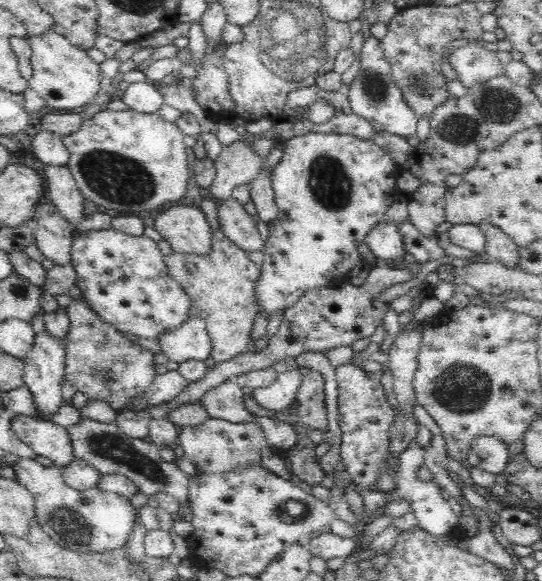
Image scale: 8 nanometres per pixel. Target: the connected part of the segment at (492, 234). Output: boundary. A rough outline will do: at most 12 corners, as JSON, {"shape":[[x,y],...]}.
{"shape":[[478,224],[486,234],[489,261],[514,268],[520,247],[499,227]]}

